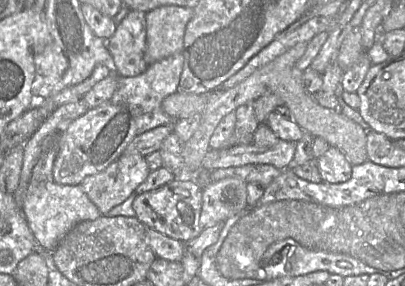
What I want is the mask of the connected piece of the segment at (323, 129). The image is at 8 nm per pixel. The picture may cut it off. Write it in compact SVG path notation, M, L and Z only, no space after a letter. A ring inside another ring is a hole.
M299 43L287 50L265 66L256 70L243 82L231 89L217 88L215 90L195 95L175 92L162 101L163 111L172 119L186 119L194 114L201 115L201 122L193 136L185 142L182 156L189 170L196 173L201 167L203 158L210 149L209 140L219 122L229 113L248 101L255 101L266 93L274 93L282 100L292 119L305 132L313 137L324 139L330 146L343 152L347 160L354 166L367 161L366 140L367 132L359 124L355 123L342 113L327 109L319 105L314 98L307 93L302 81L302 72L296 67L296 62L303 56L308 43Z

